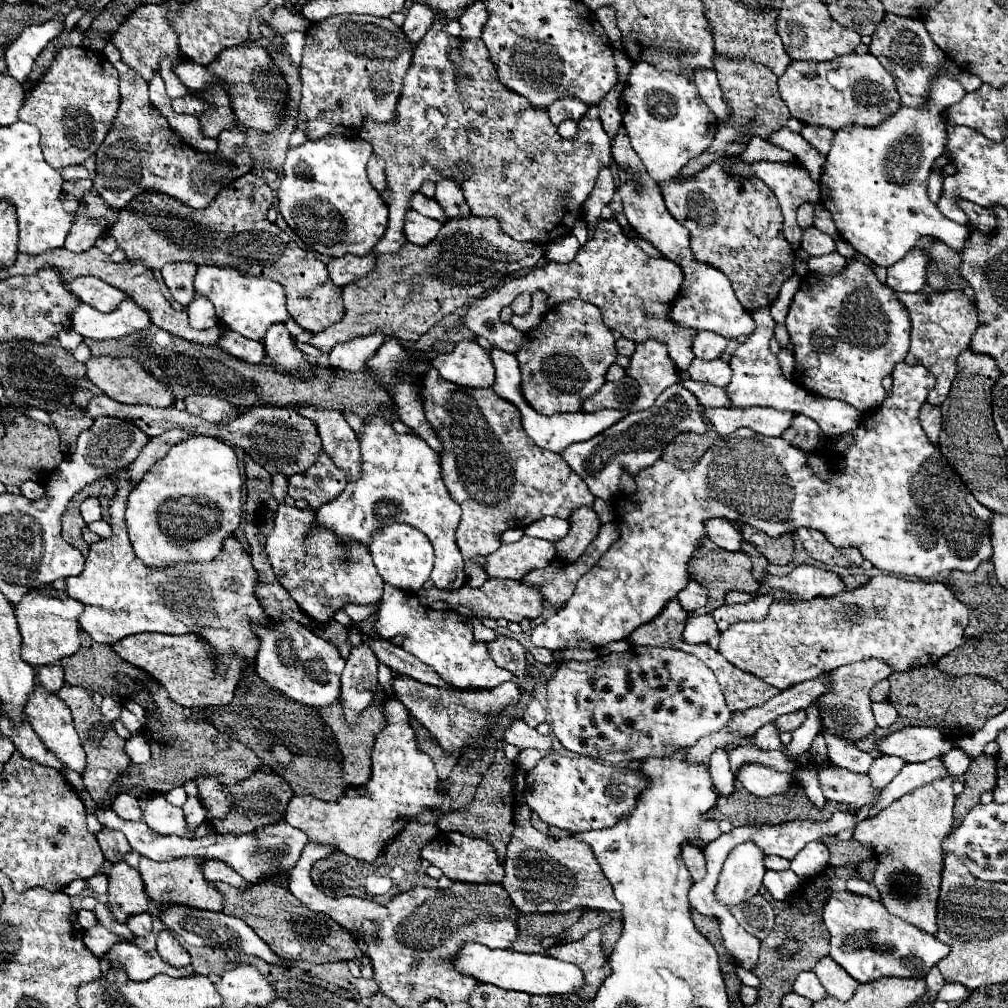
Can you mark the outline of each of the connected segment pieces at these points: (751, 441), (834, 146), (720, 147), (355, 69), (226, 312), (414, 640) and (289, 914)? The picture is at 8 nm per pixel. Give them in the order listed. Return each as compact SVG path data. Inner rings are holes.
M901 362L893 368L891 378L891 394L881 406L863 416L861 424L851 432L853 444L849 450L839 454L845 462L845 470L833 472L829 480L819 478L807 466L803 450L791 446L783 438L767 438L749 428L735 430L729 436L717 436L713 446L691 470L677 468L663 458L653 466L643 468L641 474L635 476L637 492L633 494L633 508L623 512L617 520L619 540L597 562L601 576L581 576L573 596L563 604L563 608L553 610L545 622L531 631L532 642L537 647L555 651L595 649L607 642L629 638L633 630L659 616L667 602L689 584L687 564L697 546L707 538L705 520L711 518L725 518L739 526L749 524L771 538L793 534L801 526L813 528L823 532L835 548L857 548L861 556L879 570L917 576L919 580L935 580L939 572L951 570L973 572L983 560L991 558L991 510L975 500L959 474L949 466L941 450L931 444L919 424L919 408L935 386L933 374L923 366Z
M947 58L929 86L929 96L923 108L901 106L895 114L887 116L881 124L873 128L857 124L845 126L837 130L831 140L831 150L827 154L827 162L823 166L823 174L819 180L821 204L831 212L831 218L841 238L849 242L859 254L871 258L877 266L887 268L893 262L901 260L913 248L913 242L917 242L917 238L921 236L935 236L941 242L945 242L953 252L961 252L969 238L969 228L945 218L939 212L937 204L933 204L927 194L929 172L947 146L947 128L941 114L943 110L947 110L951 104L959 102L965 96L965 88L959 82L959 74L961 68L951 58Z
M715 52L713 70L717 72L721 90L725 92L725 100L733 108L733 116L731 116L729 122L717 126L717 134L715 134L713 144L701 156L689 160L679 170L679 180L693 178L697 172L707 168L717 158L721 158L729 144L747 142L755 134L767 140L775 130L783 128L787 124L787 120L789 120L789 108L785 106L785 102L781 100L781 96L777 92L777 76L767 66L757 64L757 62L753 62L751 58L745 58L745 56L741 56L741 58L723 58L723 54Z
M341 14L313 22L305 32L303 98L297 126L307 132L309 140L317 140L327 134L357 136L365 120L391 122L411 56L413 44L391 18ZM353 50L367 50L367 54Z
M199 266L195 274L195 290L213 302L219 320L227 324L229 330L235 330L251 340L263 340L265 330L271 324L290 318L285 308L285 288L265 276L241 274L235 268Z
M384 583L381 608L377 612L377 632L381 638L391 638L398 634L407 634L403 650L421 658L425 664L433 666L435 672L451 682L457 688L495 688L505 680L515 676L507 670L497 668L487 652L483 642L475 642L471 620L461 622L463 616L453 610L433 610L420 604L416 594L399 590Z
M209 882L213 888L217 888L223 896L223 914L241 918L245 924L249 924L255 934L267 942L267 946L285 960L303 960L313 964L325 964L325 962L337 962L337 960L353 960L361 958L363 952L359 950L355 938L345 932L337 922L333 922L329 916L321 912L313 912L307 906L303 906L287 888L271 882L255 884L253 890L247 890L245 894L237 894L233 886L225 886L221 882Z

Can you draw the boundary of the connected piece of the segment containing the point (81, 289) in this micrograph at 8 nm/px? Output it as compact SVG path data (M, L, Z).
M79 276L73 280L73 284L67 284L67 290L73 292L83 304L89 304L99 312L111 312L127 298L121 290L95 276Z

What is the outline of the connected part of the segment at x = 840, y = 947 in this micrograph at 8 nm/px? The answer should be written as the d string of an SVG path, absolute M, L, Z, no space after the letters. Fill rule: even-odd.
M837 892L823 910L823 922L831 934L831 956L833 960L847 970L857 982L867 984L877 978L925 978L927 970L931 970L941 958L949 954L949 946L941 944L935 936L927 936L923 930L915 930L901 918L893 918L881 902L873 902L867 896L855 896L851 892Z

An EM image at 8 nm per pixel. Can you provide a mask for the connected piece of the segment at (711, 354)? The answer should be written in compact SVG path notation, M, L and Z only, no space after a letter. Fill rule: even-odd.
M697 332L693 338L693 354L701 360L715 360L723 354L727 342L727 338L717 338L717 334Z

